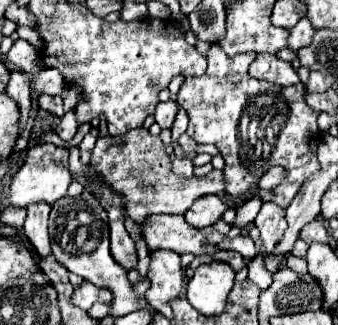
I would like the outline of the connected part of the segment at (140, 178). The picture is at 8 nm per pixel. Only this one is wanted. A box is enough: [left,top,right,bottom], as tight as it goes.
[90,128,232,222]

